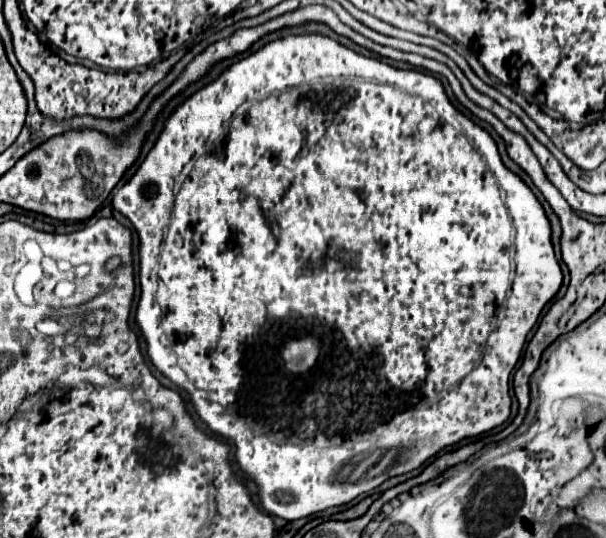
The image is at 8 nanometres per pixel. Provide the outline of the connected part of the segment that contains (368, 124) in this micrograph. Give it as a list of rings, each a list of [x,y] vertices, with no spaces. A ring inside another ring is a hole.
[[[321,33],[289,35],[271,41],[249,57],[233,63],[215,81],[187,97],[167,117],[163,131],[135,175],[115,193],[113,209],[125,215],[139,235],[141,299],[135,311],[135,321],[147,341],[151,363],[177,387],[189,393],[199,419],[213,433],[233,443],[235,461],[257,485],[263,509],[285,521],[295,521],[327,507],[349,503],[357,495],[375,489],[385,479],[417,469],[443,447],[467,437],[477,437],[505,423],[511,409],[509,375],[521,355],[527,333],[539,319],[541,309],[557,295],[563,283],[563,273],[551,243],[551,223],[543,205],[521,177],[503,165],[493,137],[449,101],[441,81],[432,74],[415,69],[395,69],[383,61],[363,57]],[[195,155],[197,159],[191,173],[173,197],[175,177]],[[297,333],[317,333],[321,343],[321,357],[305,375],[289,373],[281,357],[285,343],[295,339]],[[319,415],[327,415],[329,419],[357,417],[355,421],[347,421],[357,423],[357,427],[345,427],[345,431],[339,431],[331,421],[325,425],[327,417]],[[309,423],[315,425],[315,435],[309,435]]]

